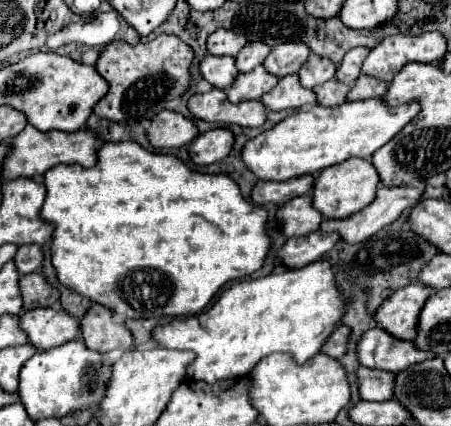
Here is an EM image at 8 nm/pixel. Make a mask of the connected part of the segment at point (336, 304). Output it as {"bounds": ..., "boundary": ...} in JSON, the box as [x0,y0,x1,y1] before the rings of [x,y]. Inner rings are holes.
{"bounds":[152,261,348,383],"boundary":[[[314,261],[302,269],[287,269],[273,272],[272,275],[260,279],[234,283],[220,295],[220,299],[210,309],[186,319],[176,319],[168,325],[158,325],[152,331],[152,337],[162,347],[194,351],[196,359],[188,365],[188,377],[206,383],[216,383],[220,379],[248,375],[250,367],[254,367],[258,359],[264,359],[266,355],[278,351],[292,353],[298,365],[306,363],[322,351],[322,343],[326,343],[330,331],[334,331],[340,325],[342,317],[346,315],[346,303],[348,297],[344,297],[340,287],[336,285],[330,261]]]}

